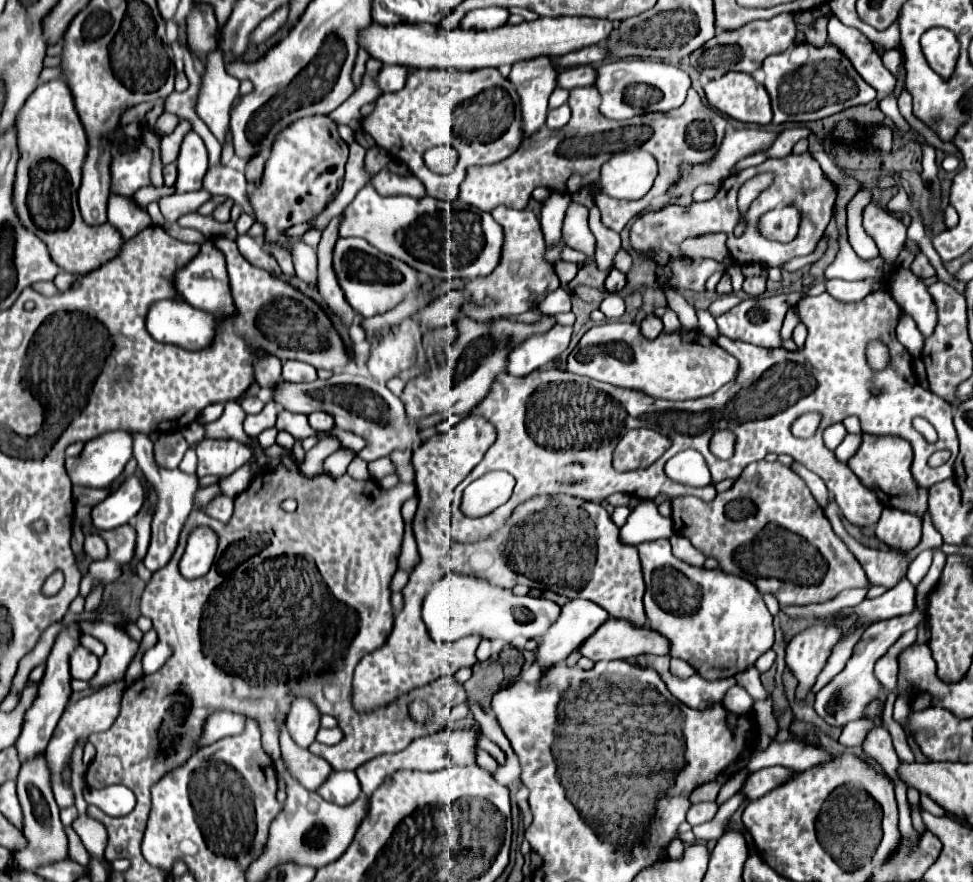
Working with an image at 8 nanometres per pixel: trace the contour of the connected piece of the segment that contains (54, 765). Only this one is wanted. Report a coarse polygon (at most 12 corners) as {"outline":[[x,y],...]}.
{"outline":[[125,681],[67,705],[45,761],[59,807],[75,803],[63,779],[81,735],[117,719]]}

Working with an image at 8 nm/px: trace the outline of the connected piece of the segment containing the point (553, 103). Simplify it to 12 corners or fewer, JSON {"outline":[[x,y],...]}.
{"outline":[[563,87],[551,93],[549,109],[567,103],[569,91]]}

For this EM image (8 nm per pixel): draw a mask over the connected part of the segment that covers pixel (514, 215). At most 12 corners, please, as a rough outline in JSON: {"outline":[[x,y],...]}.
{"outline":[[505,205],[491,217],[505,253],[491,275],[465,285],[497,301],[475,321],[525,313],[577,275],[575,263],[541,261],[541,223]]}

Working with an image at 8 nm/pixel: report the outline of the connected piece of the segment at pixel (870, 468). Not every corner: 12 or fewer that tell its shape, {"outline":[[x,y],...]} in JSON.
{"outline":[[863,435],[849,459],[883,505],[923,517],[907,441]]}

